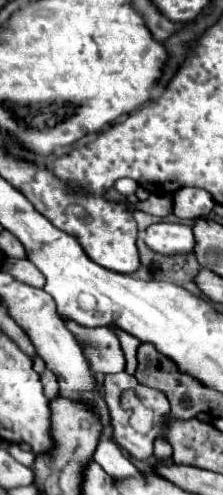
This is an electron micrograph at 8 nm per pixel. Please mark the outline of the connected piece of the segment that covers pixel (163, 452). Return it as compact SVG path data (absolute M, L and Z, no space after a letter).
M157 437L155 441L155 459L157 461L169 461L171 459L171 445L165 441L165 437Z

